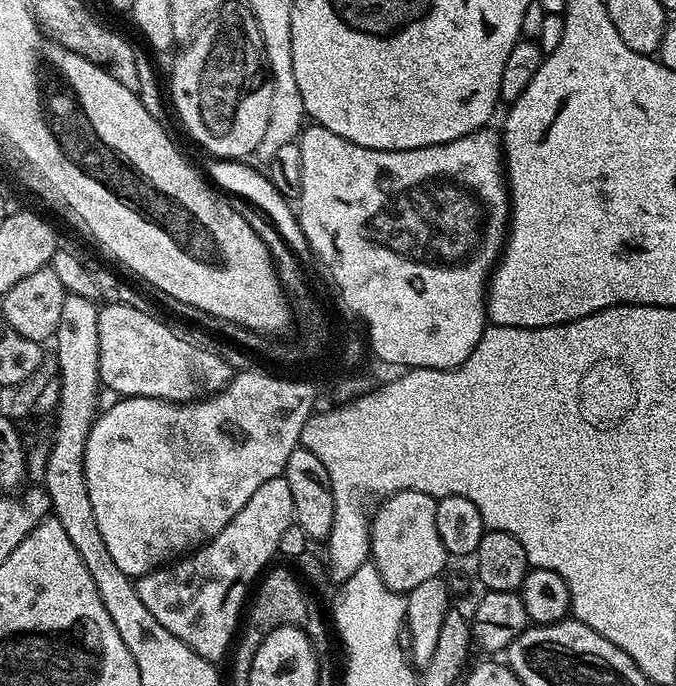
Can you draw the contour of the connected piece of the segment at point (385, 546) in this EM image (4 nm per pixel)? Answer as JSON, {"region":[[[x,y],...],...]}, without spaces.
{"region":[[[396,492],[387,497],[376,513],[370,516],[370,560],[376,565],[382,582],[395,592],[409,593],[414,586],[430,582],[441,575],[444,563],[450,560],[449,554],[438,538],[436,521],[437,497],[421,492]]]}

